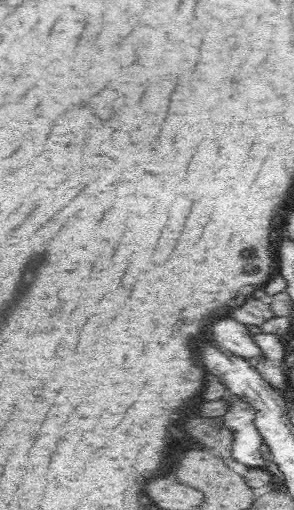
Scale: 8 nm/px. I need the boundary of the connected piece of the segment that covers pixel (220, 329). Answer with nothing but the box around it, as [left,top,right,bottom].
[210,316,264,365]

